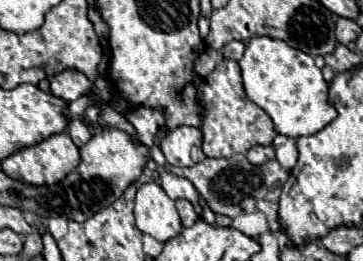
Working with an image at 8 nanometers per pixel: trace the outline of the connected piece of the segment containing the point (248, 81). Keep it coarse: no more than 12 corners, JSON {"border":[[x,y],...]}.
{"border":[[252,37],[246,95],[280,135],[314,135],[336,119],[310,55]]}

